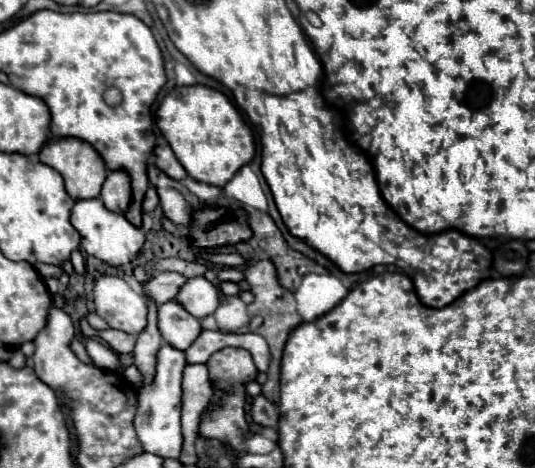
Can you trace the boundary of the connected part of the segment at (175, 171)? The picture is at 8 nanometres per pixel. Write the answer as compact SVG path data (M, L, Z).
M169 144L155 146L155 150L153 150L153 162L155 162L157 168L161 168L173 180L183 180L187 176L187 170L181 166L181 162L177 160L177 156L173 154L173 150L171 150Z

